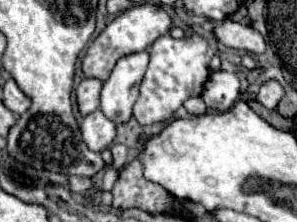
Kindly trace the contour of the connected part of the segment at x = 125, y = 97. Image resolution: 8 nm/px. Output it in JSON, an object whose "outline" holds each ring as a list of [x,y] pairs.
{"outline":[[[133,53],[117,61],[111,77],[101,89],[101,111],[115,125],[127,123],[131,119],[133,103],[139,95],[139,83],[145,75],[149,63],[149,53]]]}

